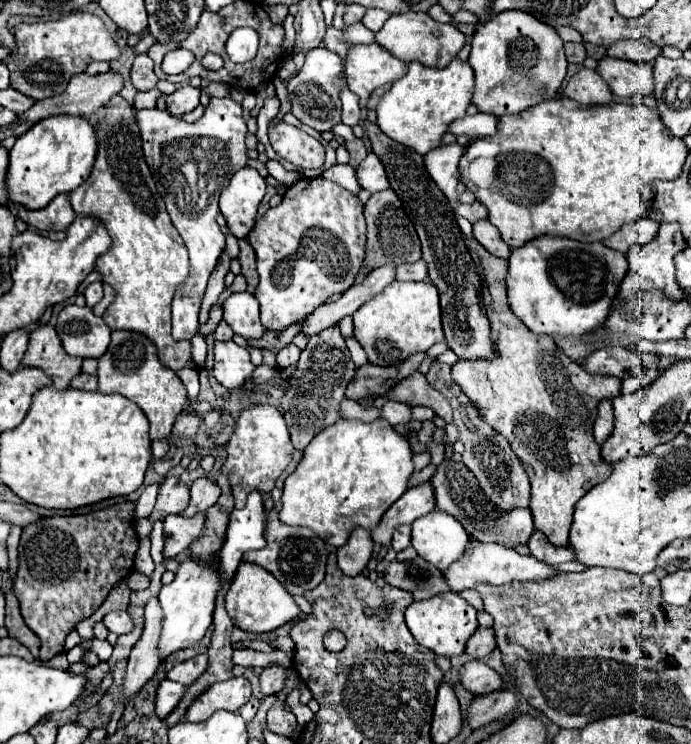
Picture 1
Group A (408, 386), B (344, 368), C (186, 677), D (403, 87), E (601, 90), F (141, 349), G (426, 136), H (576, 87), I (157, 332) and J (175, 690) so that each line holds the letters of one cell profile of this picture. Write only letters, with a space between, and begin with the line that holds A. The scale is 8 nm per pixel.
A
B
C
D G
E H
F
I
J

